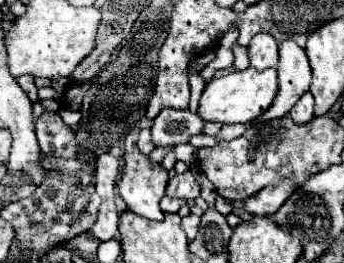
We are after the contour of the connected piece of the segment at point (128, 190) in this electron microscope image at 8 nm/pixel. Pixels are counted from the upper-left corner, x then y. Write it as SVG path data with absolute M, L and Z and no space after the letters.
M143 118L135 124L135 128L127 134L125 138L125 154L123 154L123 174L121 174L121 180L117 182L117 188L119 188L119 196L125 200L127 204L127 210L131 210L133 214L139 214L143 218L149 218L149 220L163 220L165 214L161 212L159 208L159 202L161 198L165 196L165 186L167 186L167 172L161 168L161 164L153 164L149 162L149 158L145 154L139 152L137 148L137 136L143 128L149 126L149 118Z

